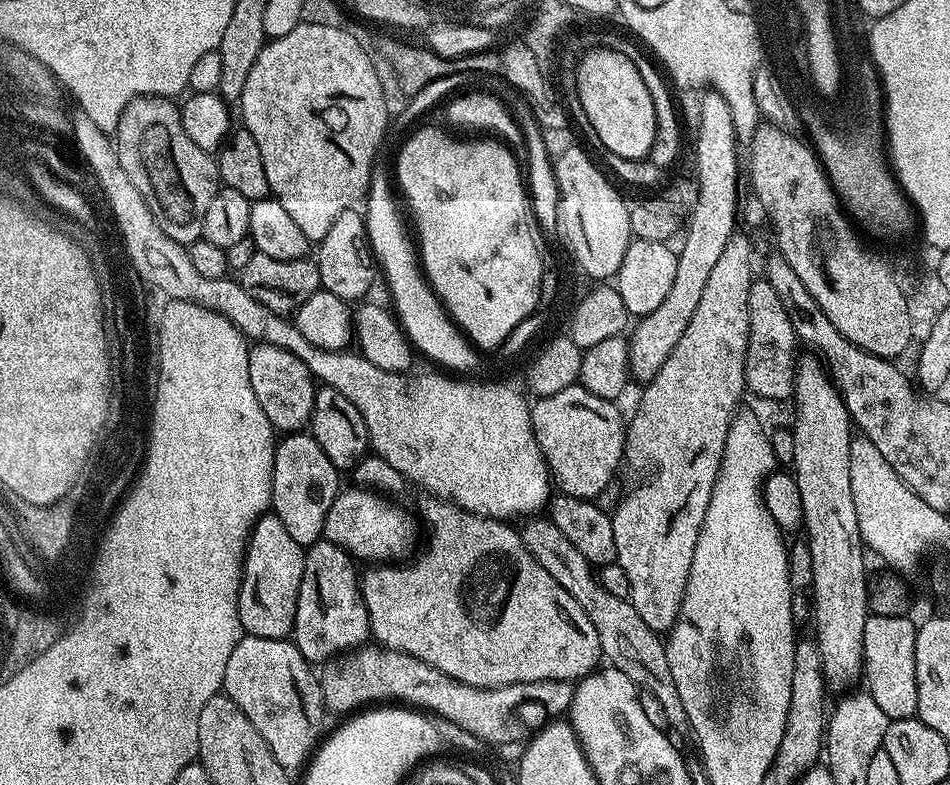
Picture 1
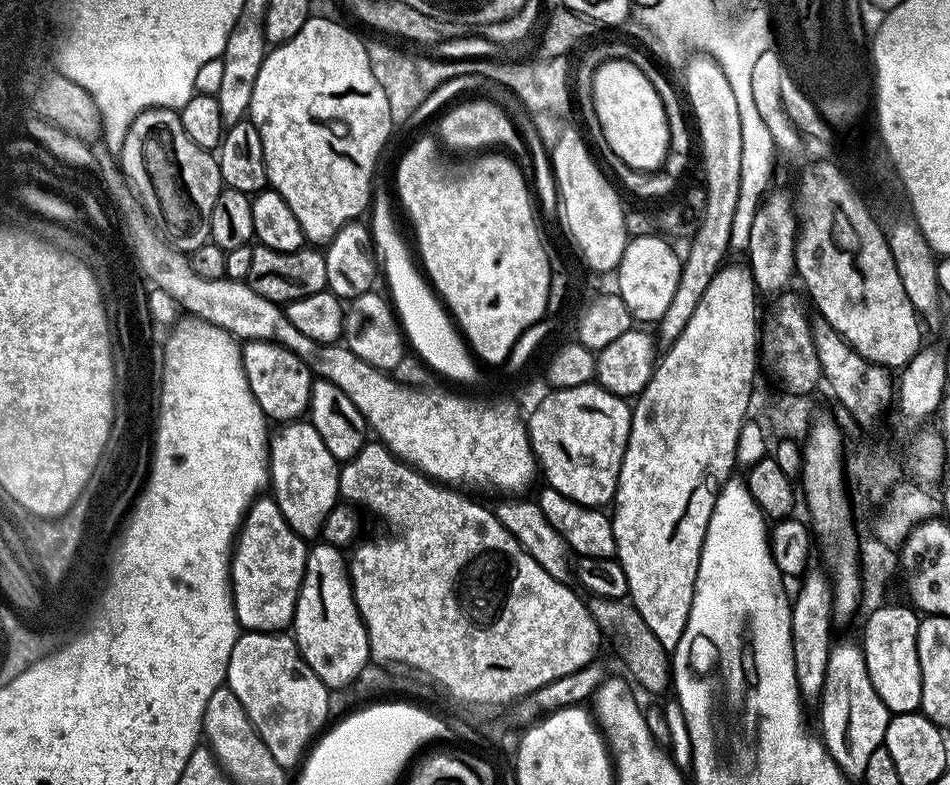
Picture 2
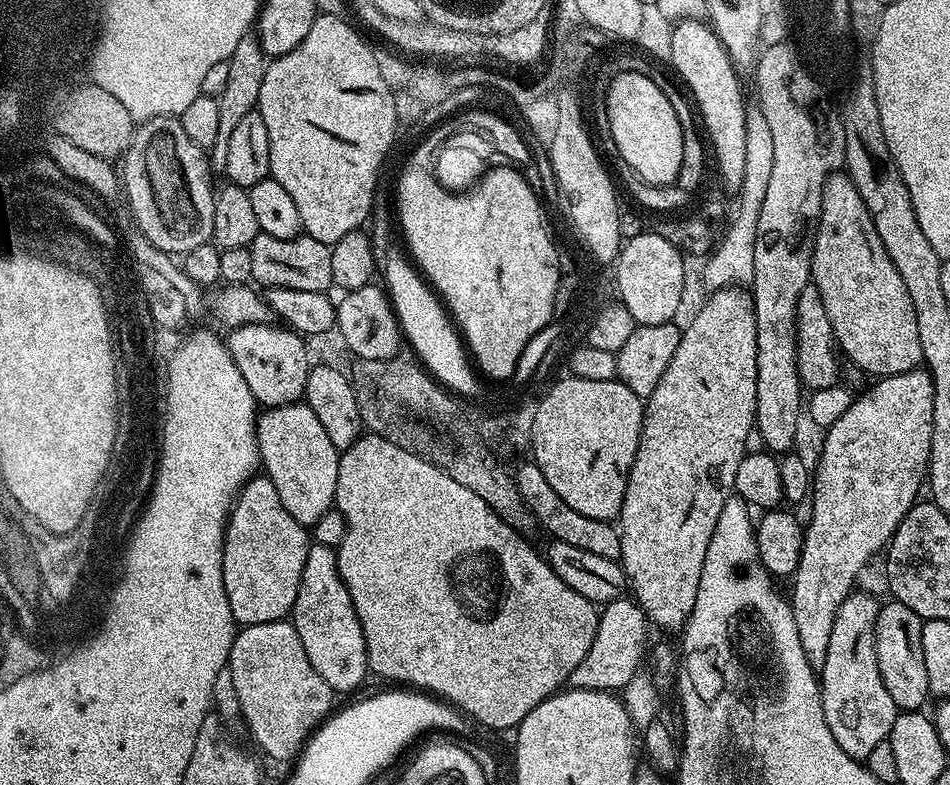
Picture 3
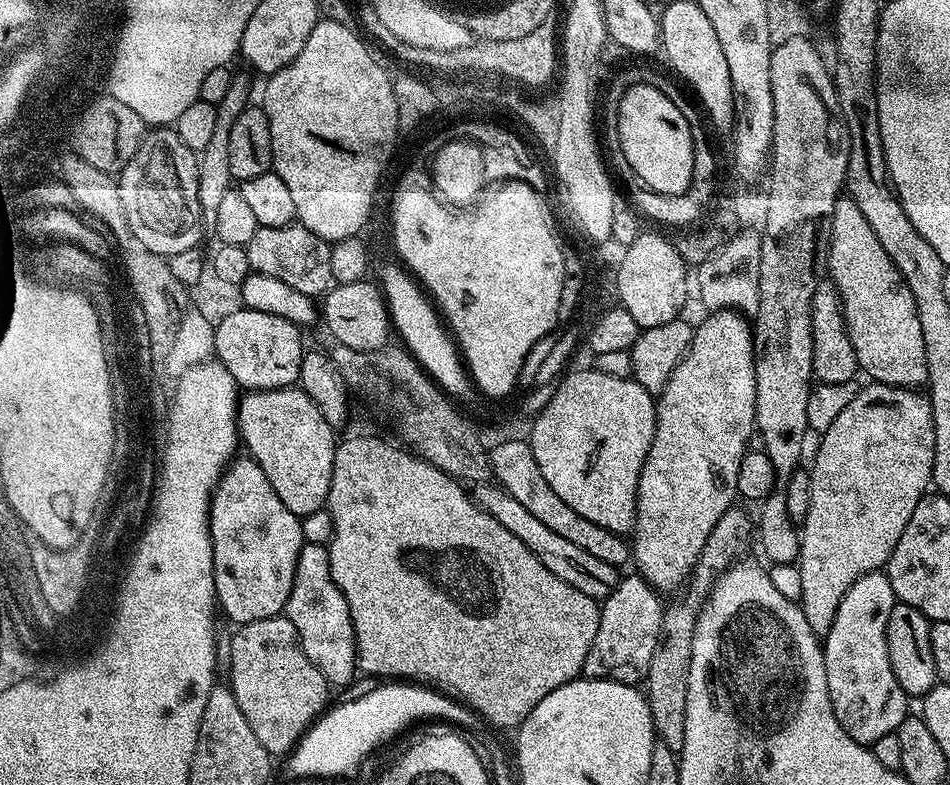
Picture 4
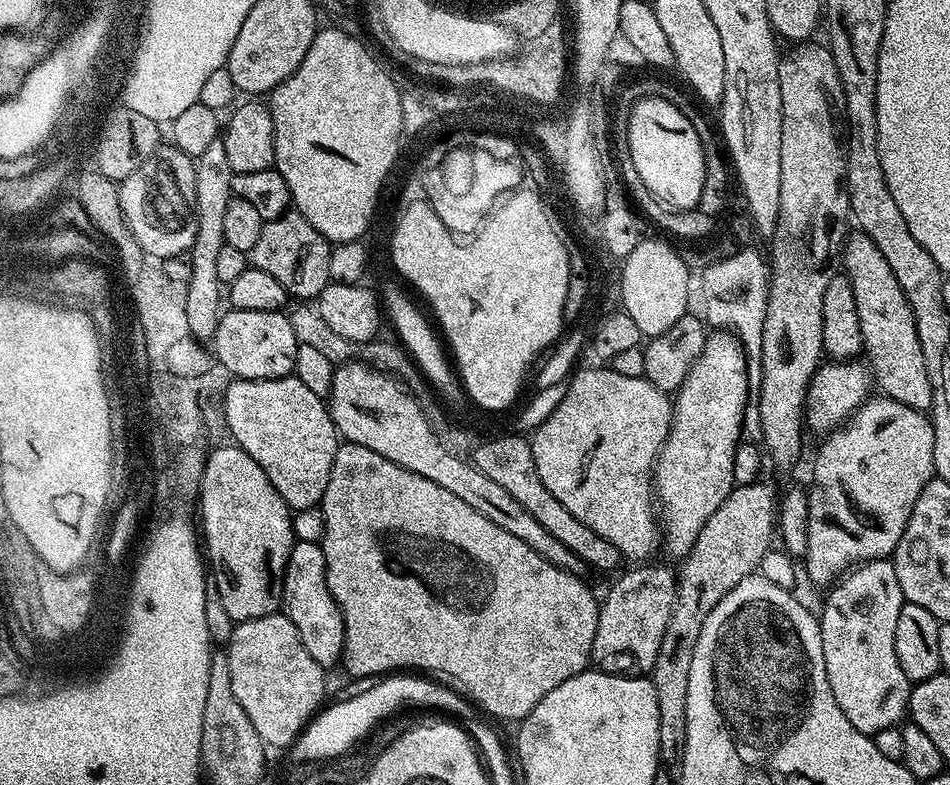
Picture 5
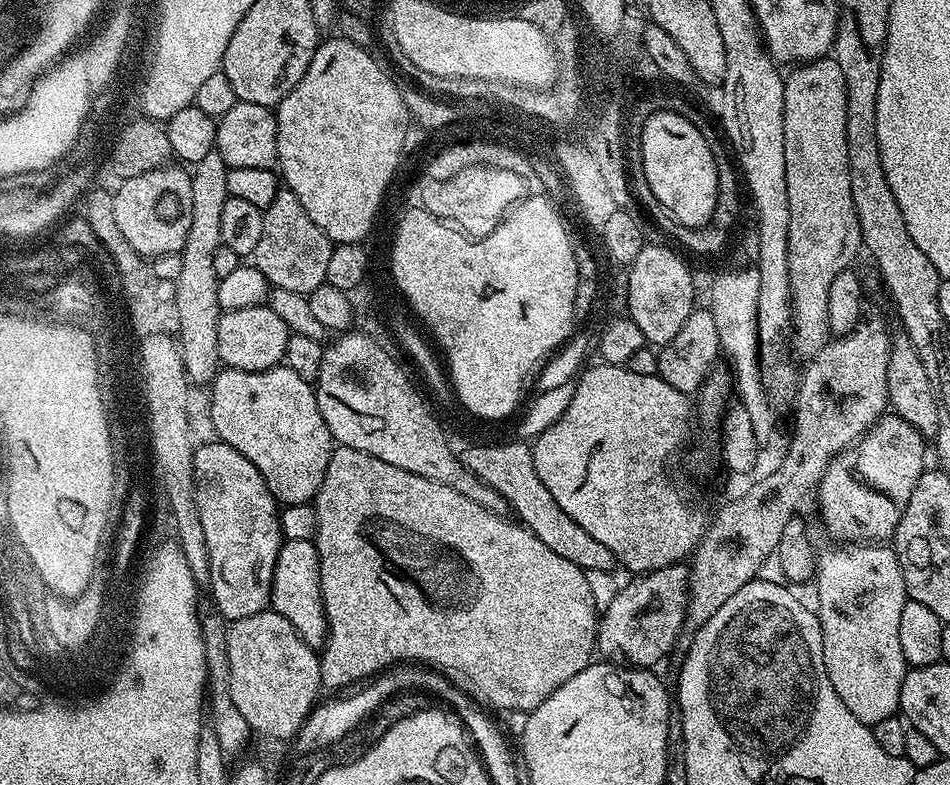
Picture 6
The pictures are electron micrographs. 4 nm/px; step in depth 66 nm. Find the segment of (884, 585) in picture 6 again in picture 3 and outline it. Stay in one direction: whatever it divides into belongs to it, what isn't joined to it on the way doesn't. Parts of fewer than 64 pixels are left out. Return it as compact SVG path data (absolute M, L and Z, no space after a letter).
M853 591L851 596L842 602L838 614L834 618L834 630L830 630L830 646L826 646L826 662L819 669L820 697L822 710L826 714L826 726L830 726L830 734L850 758L861 762L867 761L870 750L878 746L878 742L888 739L894 726L898 709L894 698L890 698L890 690L886 690L884 679L878 666L876 653L876 619L880 613L881 601L876 601L868 592Z

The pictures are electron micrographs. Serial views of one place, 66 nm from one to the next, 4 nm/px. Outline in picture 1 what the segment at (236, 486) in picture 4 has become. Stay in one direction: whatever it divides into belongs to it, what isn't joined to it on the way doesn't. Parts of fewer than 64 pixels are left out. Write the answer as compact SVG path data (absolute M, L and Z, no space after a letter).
M265 514L252 528L240 578L240 627L247 635L287 640L293 635L298 594L304 577L305 549L290 536L282 518Z

